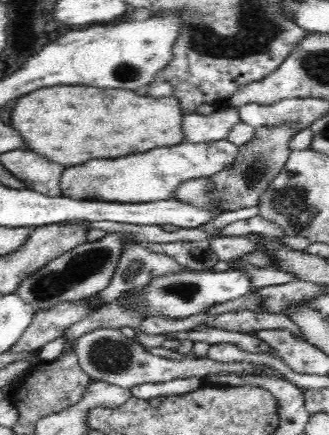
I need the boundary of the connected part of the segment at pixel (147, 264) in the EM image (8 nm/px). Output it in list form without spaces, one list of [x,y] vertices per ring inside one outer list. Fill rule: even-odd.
[[[135,240],[127,241],[110,285],[93,296],[93,303],[99,308],[118,299],[125,291],[145,286],[155,277],[186,270],[190,269],[164,253],[154,253]]]

